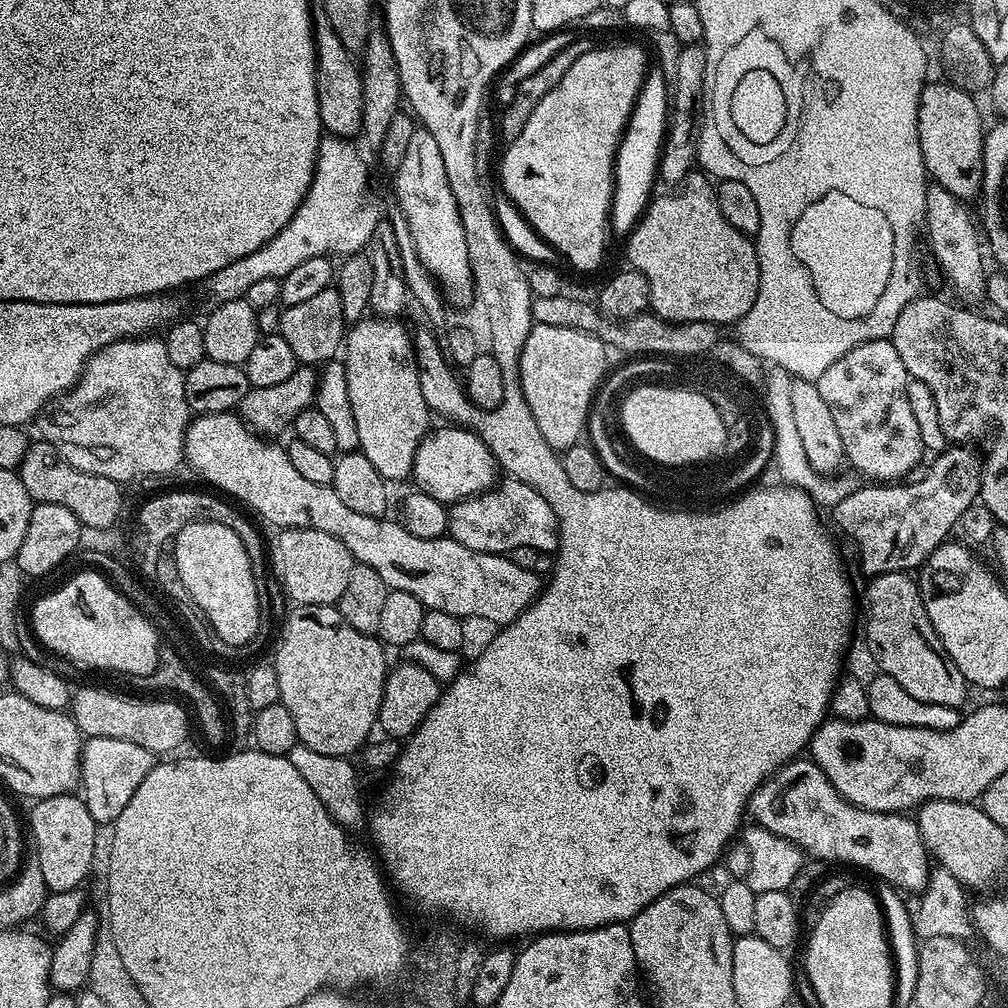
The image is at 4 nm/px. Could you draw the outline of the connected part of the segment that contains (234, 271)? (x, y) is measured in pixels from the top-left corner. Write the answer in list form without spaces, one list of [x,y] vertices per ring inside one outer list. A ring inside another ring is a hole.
[[[325,135],[318,146],[316,169],[308,193],[304,195],[304,201],[300,203],[288,225],[274,234],[270,242],[254,250],[254,254],[246,254],[246,258],[230,262],[230,266],[218,270],[203,281],[202,288],[208,291],[211,303],[218,305],[227,300],[245,299],[250,286],[257,281],[279,281],[301,262],[306,262],[306,258],[329,254],[343,258],[367,249],[368,239],[382,220],[378,208],[376,213],[376,208],[368,197],[368,174],[370,168],[358,156],[356,145],[351,139]]]

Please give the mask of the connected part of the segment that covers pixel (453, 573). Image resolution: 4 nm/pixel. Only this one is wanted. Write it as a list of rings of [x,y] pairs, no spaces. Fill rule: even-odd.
[[[235,411],[197,415],[189,423],[184,435],[184,458],[187,467],[192,467],[206,483],[213,484],[208,486],[219,490],[233,501],[241,500],[236,502],[245,509],[253,508],[262,519],[277,524],[277,529],[313,528],[322,530],[322,534],[334,534],[334,538],[338,538],[342,546],[350,550],[356,564],[370,566],[370,570],[378,573],[391,591],[414,594],[414,598],[418,598],[418,602],[422,602],[425,609],[446,610],[446,614],[461,618],[477,616],[480,620],[489,620],[495,626],[503,626],[518,619],[540,595],[541,577],[522,570],[522,566],[514,566],[514,562],[507,555],[466,550],[462,542],[447,534],[438,538],[417,538],[395,519],[388,520],[389,518],[358,514],[355,510],[350,510],[350,506],[343,504],[342,498],[338,498],[331,486],[302,478],[302,474],[298,474],[298,470],[290,463],[287,451],[281,445],[279,448],[272,443],[276,442],[269,442],[253,432]]]

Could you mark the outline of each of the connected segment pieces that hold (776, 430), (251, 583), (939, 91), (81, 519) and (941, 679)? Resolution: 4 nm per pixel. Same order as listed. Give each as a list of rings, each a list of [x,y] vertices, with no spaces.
[[[771,379],[767,383],[764,392],[767,401],[772,401],[770,421],[772,423],[774,442],[772,444],[770,460],[767,462],[760,477],[761,483],[765,487],[784,484],[788,487],[800,488],[815,501],[817,507],[830,510],[852,493],[854,482],[851,482],[848,478],[842,478],[843,476],[829,476],[813,471],[809,458],[806,457],[806,450],[803,449],[802,441],[799,439],[798,428],[794,423],[794,412],[790,407],[789,396],[786,392],[783,392],[783,388],[783,382],[781,384],[780,381],[772,381]]]
[[[195,520],[175,536],[174,555],[182,586],[205,612],[215,638],[232,648],[250,643],[256,631],[262,627],[262,601],[242,538],[238,538],[230,526],[209,520]]]
[[[949,82],[942,84],[925,83],[918,102],[918,142],[922,146],[922,162],[929,177],[959,200],[972,202],[980,195],[982,178],[984,177],[984,137],[986,123],[980,117],[980,108],[976,105],[977,97],[964,92]]]
[[[40,438],[37,441],[37,444],[36,441],[29,443],[26,458],[22,458],[18,469],[22,486],[26,486],[32,501],[36,504],[66,506],[66,510],[70,510],[70,514],[74,514],[74,518],[78,518],[78,522],[85,529],[110,527],[119,518],[120,511],[124,508],[124,496],[120,493],[121,485],[110,478],[102,478],[98,474],[86,474],[70,466],[70,462],[66,462],[66,458],[62,458],[60,451],[48,440]]]
[[[887,572],[881,576],[873,576],[867,581],[868,589],[862,596],[862,620],[864,616],[864,640],[868,643],[868,652],[883,675],[894,678],[902,690],[914,694],[918,702],[934,702],[938,706],[950,706],[963,709],[964,699],[968,696],[970,685],[964,679],[962,670],[954,666],[954,658],[942,646],[942,638],[938,638],[938,630],[934,630],[934,622],[930,622],[930,614],[926,614],[924,599],[920,596],[920,585],[907,572]]]

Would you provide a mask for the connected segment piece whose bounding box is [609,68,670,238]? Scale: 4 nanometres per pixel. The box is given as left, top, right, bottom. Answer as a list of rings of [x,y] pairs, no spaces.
[[[651,69],[646,75],[639,97],[632,107],[631,118],[624,129],[624,136],[616,151],[613,169],[612,210],[609,213],[611,231],[620,238],[627,237],[652,198],[652,186],[656,184],[659,169],[660,147],[667,131],[670,114],[670,86],[660,69]]]

